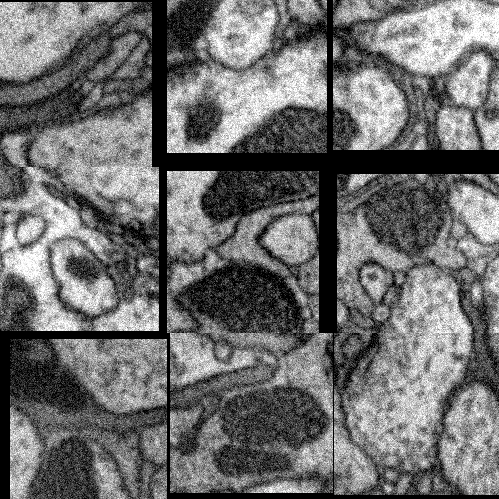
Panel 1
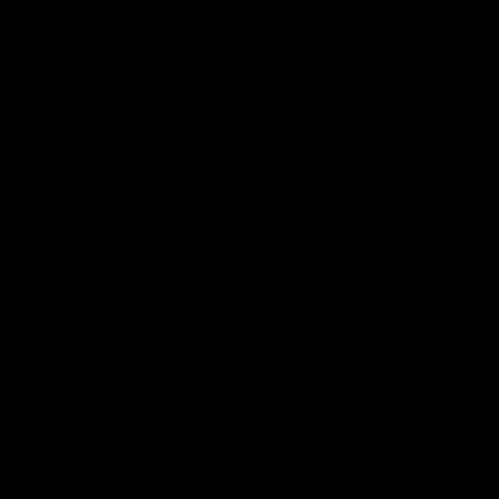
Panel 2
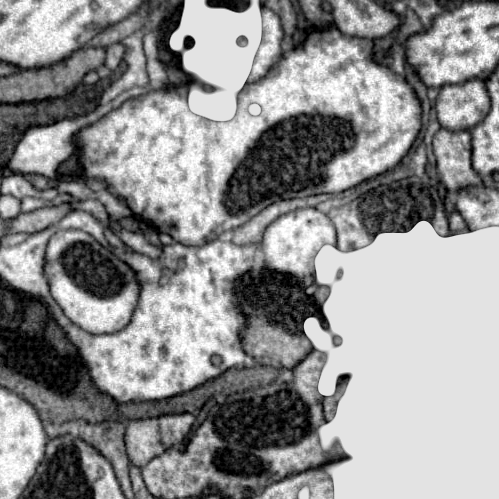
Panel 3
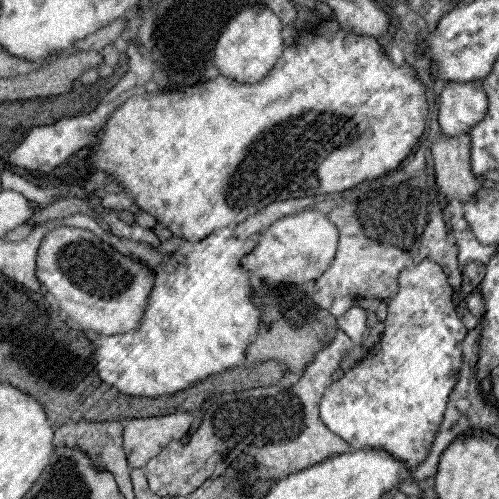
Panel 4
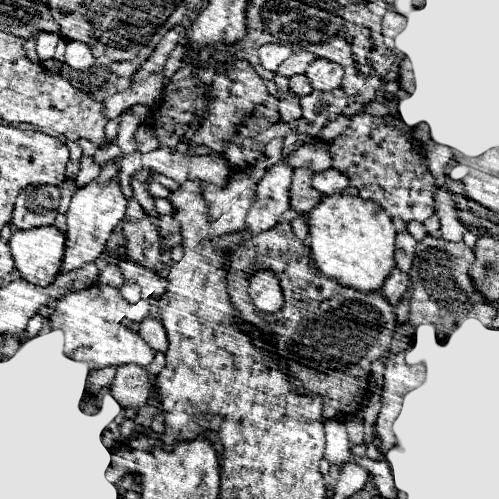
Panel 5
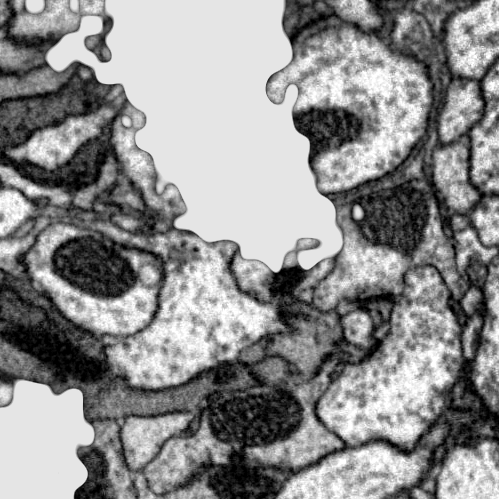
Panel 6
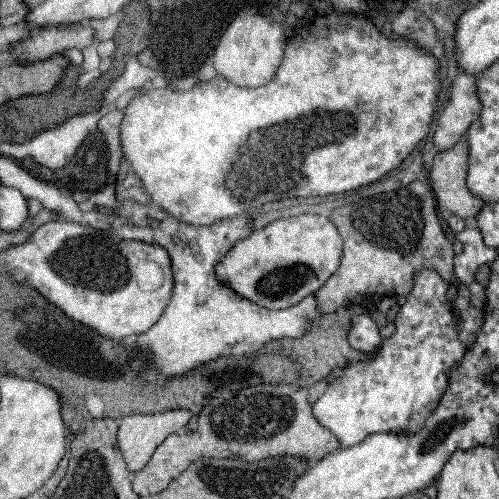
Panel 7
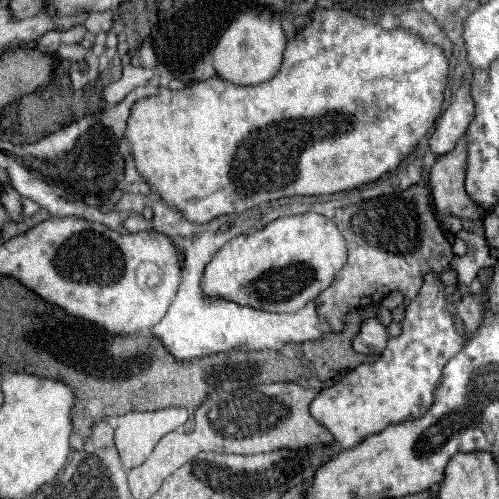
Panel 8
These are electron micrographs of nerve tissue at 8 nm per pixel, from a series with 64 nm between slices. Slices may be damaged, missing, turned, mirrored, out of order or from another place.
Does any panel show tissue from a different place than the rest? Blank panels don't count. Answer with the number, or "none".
5

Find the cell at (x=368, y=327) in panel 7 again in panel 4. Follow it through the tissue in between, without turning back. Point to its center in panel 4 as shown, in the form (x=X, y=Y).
(x=353, y=322)

